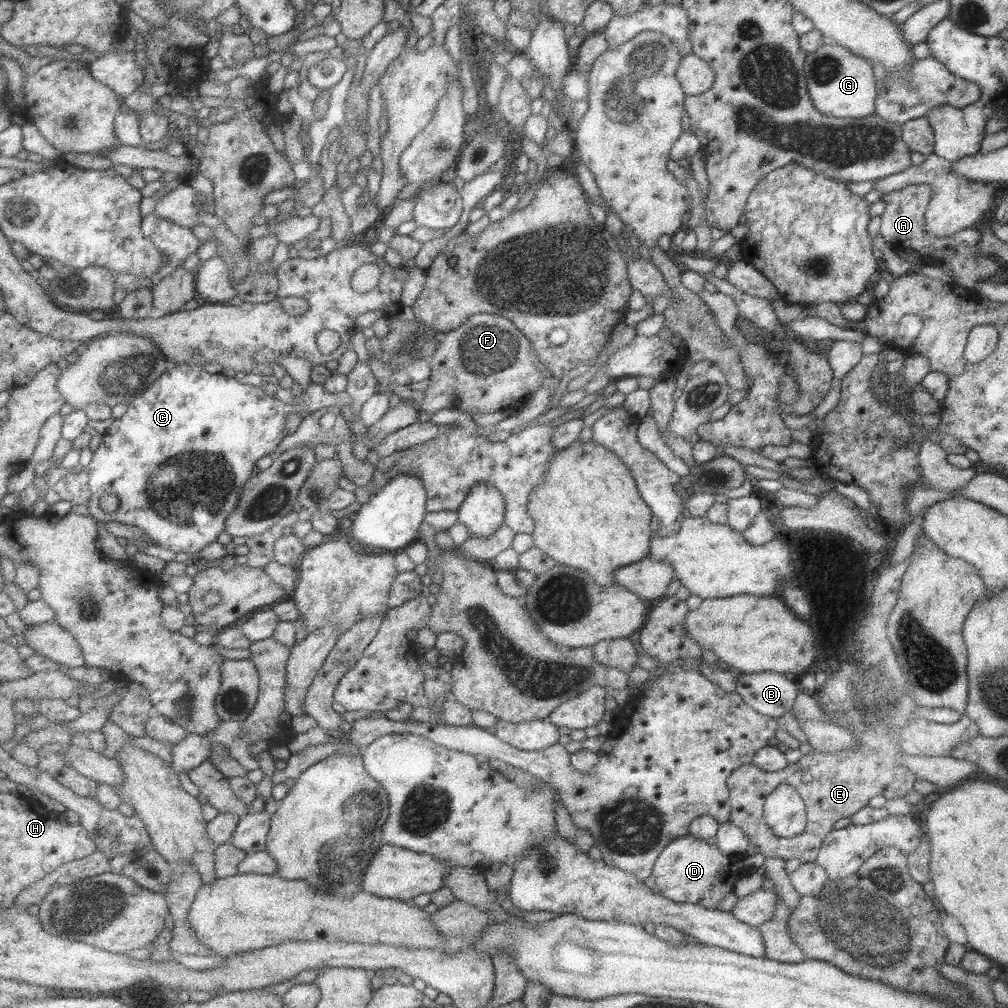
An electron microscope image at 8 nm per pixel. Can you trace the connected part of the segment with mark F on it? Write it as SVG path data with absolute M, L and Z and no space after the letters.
M489 313L474 314L458 329L446 333L430 363L431 383L421 403L425 416L441 408L455 408L474 417L513 408L519 401L525 404L542 381L552 377L527 335L521 334L510 318Z

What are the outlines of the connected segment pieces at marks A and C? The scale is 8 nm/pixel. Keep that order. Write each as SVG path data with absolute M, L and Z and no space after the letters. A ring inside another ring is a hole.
M914 184L905 186L899 190L893 190L888 193L883 193L878 199L884 204L884 211L880 214L880 231L879 235L883 237L885 242L888 242L894 250L915 250L919 256L927 256L929 263L945 265L949 267L955 274L954 283L961 288L972 289L977 282L985 281L991 276L995 275L997 270L997 264L1000 260L992 255L982 255L978 253L977 241L980 238L983 227L979 229L963 229L951 236L944 236L943 238L937 238L933 234L927 234L924 231L924 212L928 202L930 201L931 187L928 184Z
M171 365L165 374L162 374L153 385L147 390L144 390L143 394L140 394L130 405L128 405L128 411L125 413L125 416L114 420L103 435L98 449L93 452L92 460L86 468L90 474L90 488L92 492L91 501L87 504L89 514L95 519L98 519L101 523L118 521L125 525L138 527L143 530L145 537L148 538L146 542L149 545L161 546L167 550L171 550L171 552L175 552L175 555L184 555L190 561L200 560L201 549L211 544L211 542L217 542L216 540L219 534L221 534L221 532L226 532L226 522L230 515L235 512L235 508L239 506L239 500L241 500L243 496L243 486L245 486L251 478L255 478L255 464L259 464L263 456L273 453L287 436L285 434L285 418L293 413L300 414L305 411L312 413L329 406L352 406L354 403L353 397L348 391L332 393L326 389L324 384L319 383L311 383L308 387L303 389L300 398L301 400L299 401L295 400L292 403L283 403L281 400L275 398L273 394L271 395L264 392L261 386L255 387L251 384L244 384L239 380L235 380L234 377L224 376L221 372L210 374L203 369L203 365ZM107 493L115 493L119 496L119 500L121 500L119 510L113 512L113 514L103 512L103 508L101 508L101 498Z

